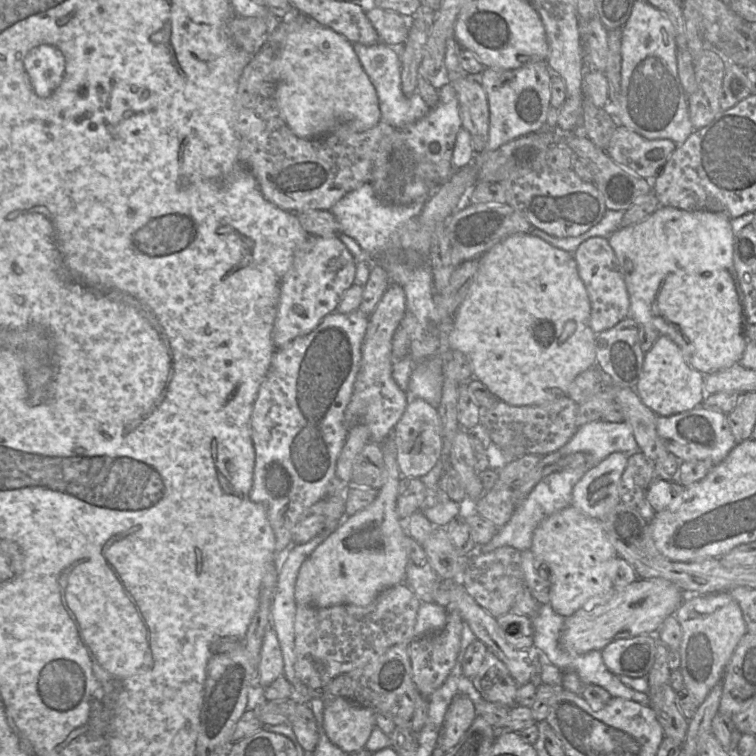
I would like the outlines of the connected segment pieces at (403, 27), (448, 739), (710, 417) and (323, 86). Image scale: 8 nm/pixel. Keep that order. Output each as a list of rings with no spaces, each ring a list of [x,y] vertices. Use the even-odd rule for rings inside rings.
[[[373,8],[366,16],[379,36],[379,42],[391,47],[404,45],[409,31],[410,17],[403,17],[397,12]]]
[[[457,693],[444,717],[442,749],[444,752],[455,747],[477,717],[473,701],[468,695]]]
[[[702,405],[679,414],[658,416],[656,426],[665,447],[680,462],[709,460],[716,465],[738,444],[730,430],[727,414]]]
[[[294,14],[299,26],[289,32],[274,60],[275,98],[280,113],[298,137],[315,139],[340,126],[363,132],[381,121],[378,97],[352,43],[314,19]]]

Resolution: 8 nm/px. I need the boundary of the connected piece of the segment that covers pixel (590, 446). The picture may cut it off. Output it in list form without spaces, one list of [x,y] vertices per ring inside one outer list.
[[[597,420],[578,427],[572,438],[558,452],[562,456],[587,452],[597,462],[601,462],[614,452],[623,452],[629,458],[641,450],[629,422]]]

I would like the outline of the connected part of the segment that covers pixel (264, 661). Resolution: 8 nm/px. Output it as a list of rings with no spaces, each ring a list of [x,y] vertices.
[[[269,628],[264,635],[258,673],[259,684],[262,688],[269,686],[284,674],[282,651],[273,628]]]

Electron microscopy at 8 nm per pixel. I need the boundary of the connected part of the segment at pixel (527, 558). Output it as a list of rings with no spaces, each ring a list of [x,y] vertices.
[[[531,549],[521,551],[525,585],[539,604],[550,604],[552,576],[547,565],[539,561]]]

